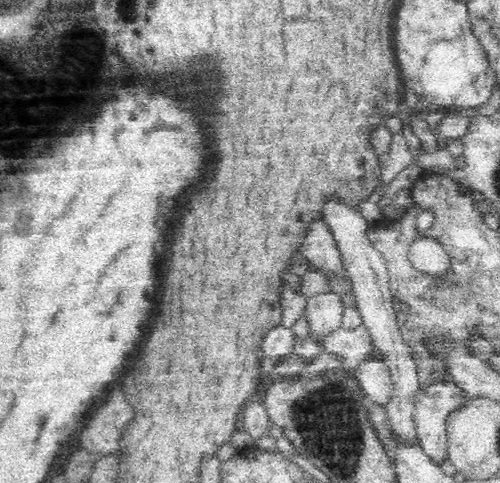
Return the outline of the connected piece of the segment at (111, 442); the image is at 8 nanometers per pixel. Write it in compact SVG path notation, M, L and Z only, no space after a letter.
M111 391L105 404L91 411L81 430L82 447L95 457L118 453L123 430L133 421L134 407L127 403L123 393Z

